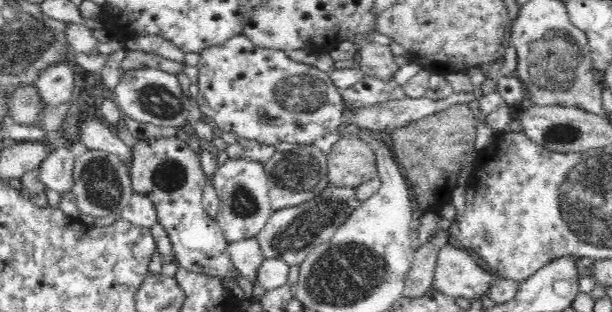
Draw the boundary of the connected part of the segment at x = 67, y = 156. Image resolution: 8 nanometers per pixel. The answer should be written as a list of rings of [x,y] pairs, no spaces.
[[[56,147],[54,153],[38,167],[39,181],[46,189],[51,189],[59,194],[70,193],[73,189],[73,172],[76,157],[70,149]]]

